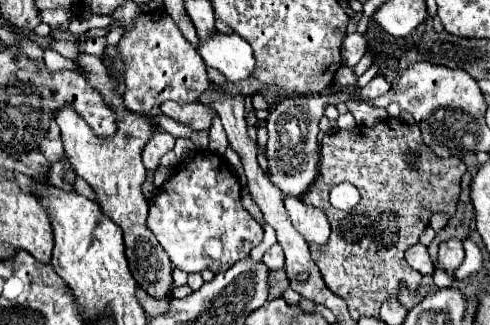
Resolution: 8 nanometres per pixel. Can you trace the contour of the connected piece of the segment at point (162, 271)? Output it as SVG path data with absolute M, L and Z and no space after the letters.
M80 54L76 64L77 72L83 75L88 83L102 95L105 102L110 104L110 110L118 116L118 120L116 120L118 130L114 136L100 138L86 124L86 120L70 104L66 104L56 112L56 124L60 126L60 132L62 132L64 152L70 158L76 174L82 176L88 184L92 184L94 192L98 194L96 202L100 204L102 212L106 216L110 216L122 228L126 256L128 256L130 270L132 270L132 276L136 278L138 286L142 286L150 296L162 298L162 296L170 294L170 290L172 290L172 264L170 264L166 252L160 248L156 236L146 226L148 200L142 194L142 184L144 184L144 178L148 172L142 164L142 150L148 144L148 140L158 132L158 124L154 122L154 116L130 112L122 106L122 97L116 92L117 83L112 83L113 80L99 57Z

